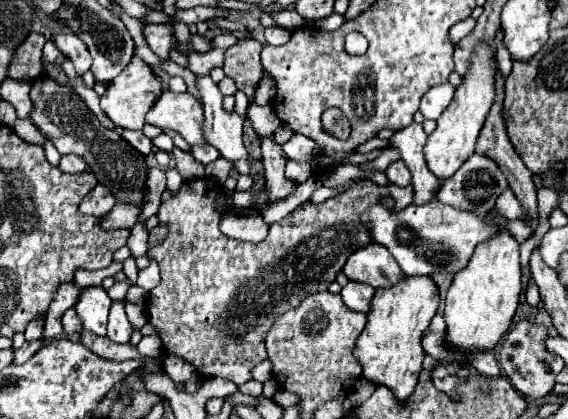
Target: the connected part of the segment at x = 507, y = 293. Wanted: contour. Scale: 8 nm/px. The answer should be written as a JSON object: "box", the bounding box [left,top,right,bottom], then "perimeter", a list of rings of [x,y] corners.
{"box":[445,230,521,348],"perimeter":[[[501,230],[493,238],[475,246],[469,264],[453,276],[445,298],[447,340],[455,348],[493,348],[503,332],[509,328],[521,292],[521,244],[509,230]]]}

